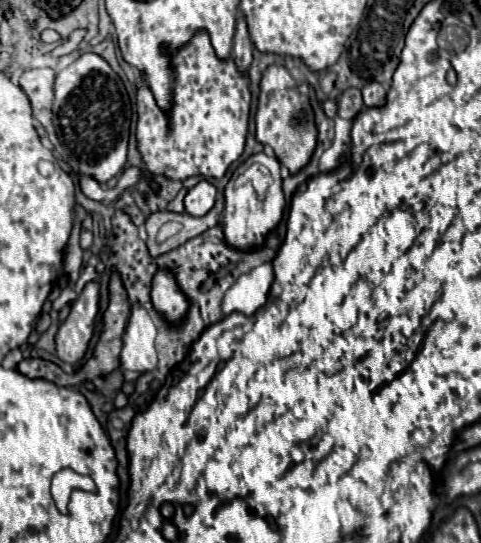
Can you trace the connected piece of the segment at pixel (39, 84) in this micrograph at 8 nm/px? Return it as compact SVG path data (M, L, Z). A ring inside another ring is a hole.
M39 67L39 69L29 69L19 77L21 89L27 93L33 115L35 119L41 121L41 125L47 129L49 139L57 143L55 137L55 127L51 121L51 103L53 103L53 81L55 81L55 71L49 67Z

